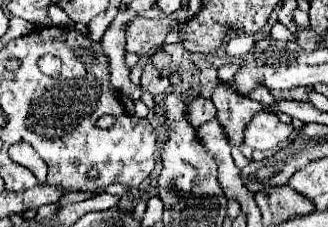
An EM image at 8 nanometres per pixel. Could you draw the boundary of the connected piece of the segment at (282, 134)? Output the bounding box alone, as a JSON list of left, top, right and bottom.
[244,113,294,151]

